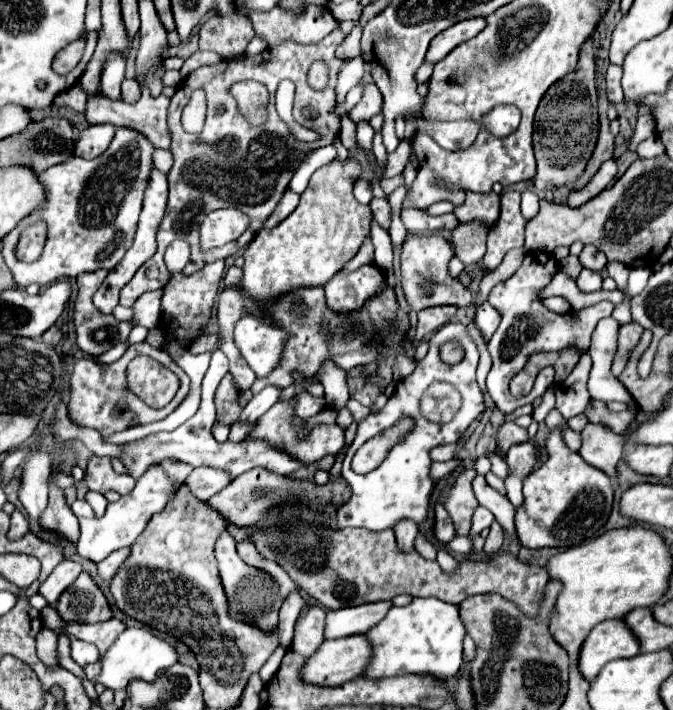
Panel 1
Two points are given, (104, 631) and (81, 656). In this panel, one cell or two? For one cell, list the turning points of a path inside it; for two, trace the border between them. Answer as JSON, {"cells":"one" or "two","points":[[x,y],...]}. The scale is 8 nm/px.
{"cells":"two","points":[[72,638],[84,640],[85,642],[95,644],[95,646],[99,649],[100,657]]}

